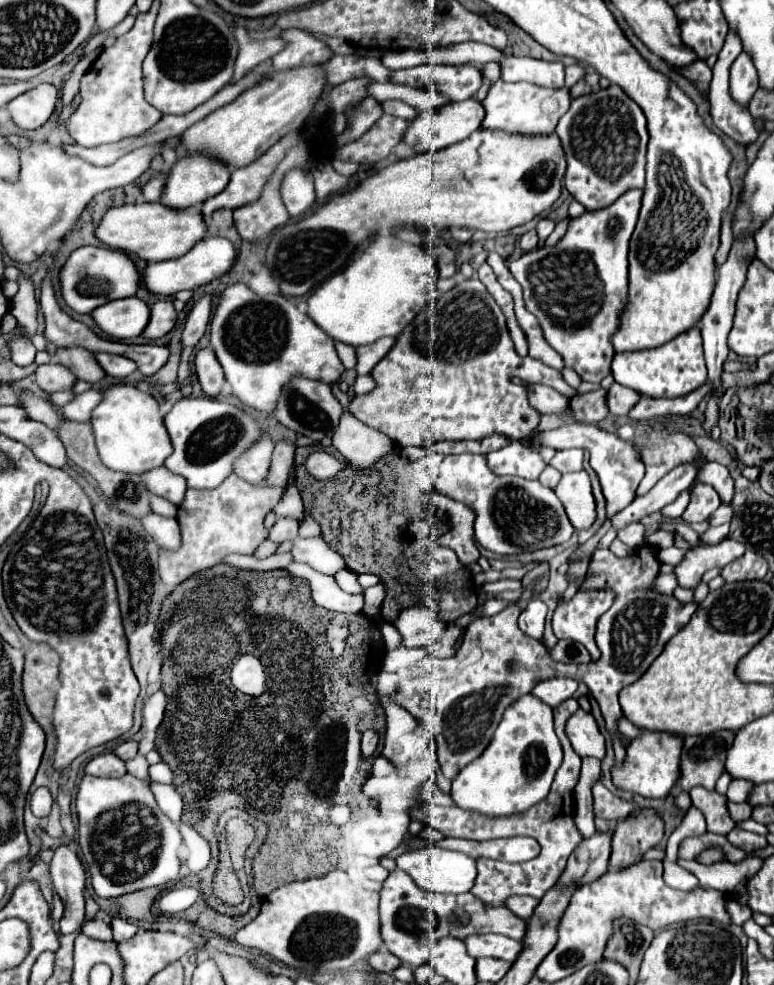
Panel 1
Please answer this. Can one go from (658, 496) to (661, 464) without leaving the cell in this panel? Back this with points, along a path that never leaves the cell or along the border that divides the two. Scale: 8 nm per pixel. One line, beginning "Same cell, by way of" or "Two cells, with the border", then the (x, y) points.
Two cells, with the border (636, 496), (647, 494), (678, 464), (690, 463), (692, 461), (696, 464), (698, 470)

